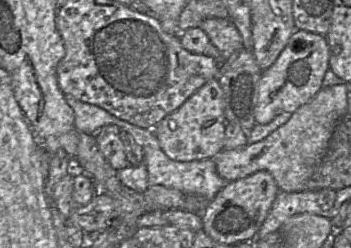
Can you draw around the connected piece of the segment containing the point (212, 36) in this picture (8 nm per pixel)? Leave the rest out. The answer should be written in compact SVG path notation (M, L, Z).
M208 18L202 21L200 27L219 50L222 60L244 47L241 34L230 18Z

